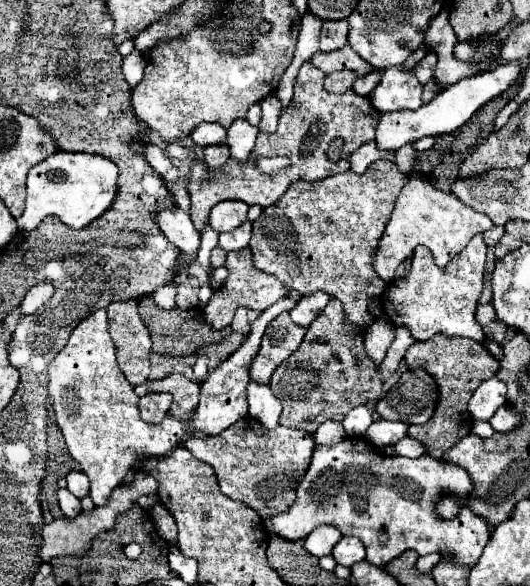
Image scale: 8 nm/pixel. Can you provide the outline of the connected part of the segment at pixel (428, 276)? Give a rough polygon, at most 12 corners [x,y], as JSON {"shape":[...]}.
{"shape":[[482,234],[444,268],[414,250],[382,296],[386,318],[416,340],[484,342],[474,318]]}

